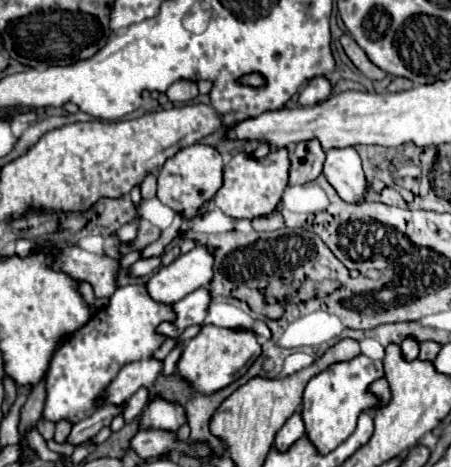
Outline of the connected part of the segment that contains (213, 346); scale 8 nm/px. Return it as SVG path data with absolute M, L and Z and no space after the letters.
M202 324L198 336L184 344L182 358L178 362L178 374L192 382L196 392L214 394L216 390L228 386L238 376L246 372L246 368L260 356L262 348L258 344L258 336L254 330L234 330L234 328L218 328L214 324Z

